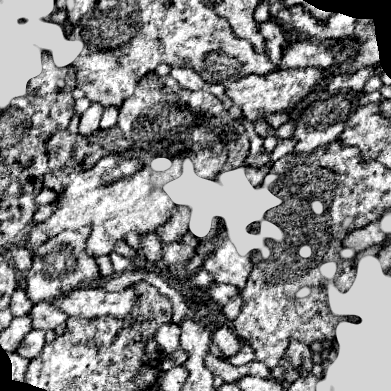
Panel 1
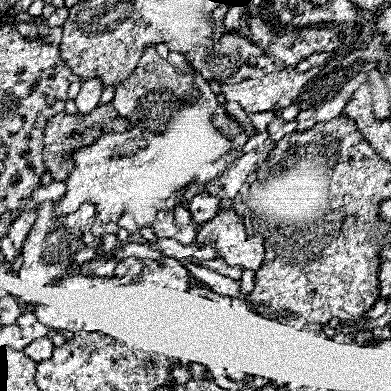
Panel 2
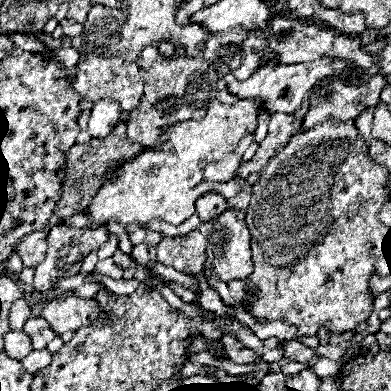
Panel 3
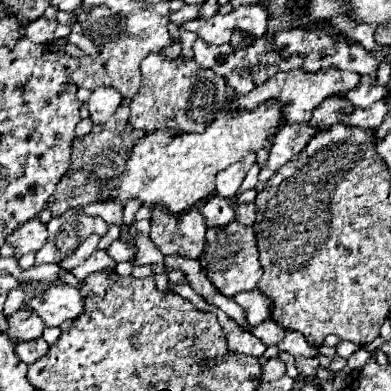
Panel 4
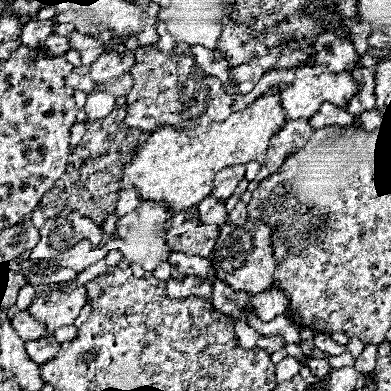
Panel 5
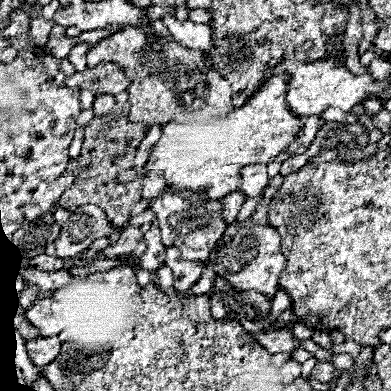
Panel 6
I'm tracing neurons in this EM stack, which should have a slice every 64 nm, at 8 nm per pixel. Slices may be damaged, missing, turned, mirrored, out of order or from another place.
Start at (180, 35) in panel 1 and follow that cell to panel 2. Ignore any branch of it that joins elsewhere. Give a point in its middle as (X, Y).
(107, 28)

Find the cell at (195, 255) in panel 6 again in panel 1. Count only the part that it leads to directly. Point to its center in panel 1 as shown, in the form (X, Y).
(178, 253)

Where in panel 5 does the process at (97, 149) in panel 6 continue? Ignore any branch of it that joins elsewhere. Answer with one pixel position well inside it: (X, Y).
(91, 185)

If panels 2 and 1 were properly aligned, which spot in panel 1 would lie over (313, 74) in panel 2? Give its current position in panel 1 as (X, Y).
(319, 88)

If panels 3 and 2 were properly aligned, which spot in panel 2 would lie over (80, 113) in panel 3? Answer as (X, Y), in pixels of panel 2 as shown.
(70, 86)

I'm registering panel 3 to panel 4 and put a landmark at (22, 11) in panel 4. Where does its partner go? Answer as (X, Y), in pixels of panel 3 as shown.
(26, 22)

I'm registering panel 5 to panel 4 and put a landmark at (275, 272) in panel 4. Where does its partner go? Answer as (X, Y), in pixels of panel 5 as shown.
(284, 270)

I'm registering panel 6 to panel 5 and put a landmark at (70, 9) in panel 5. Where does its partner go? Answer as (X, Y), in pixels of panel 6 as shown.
(69, 8)

